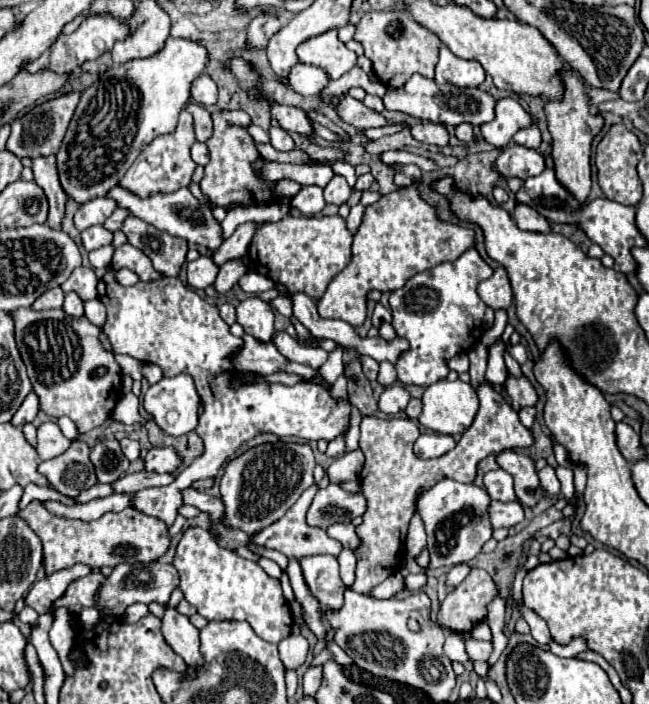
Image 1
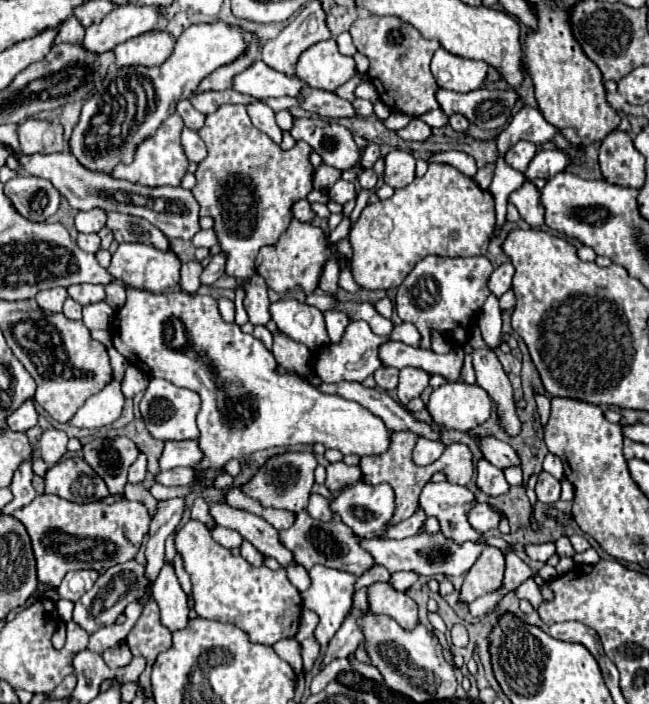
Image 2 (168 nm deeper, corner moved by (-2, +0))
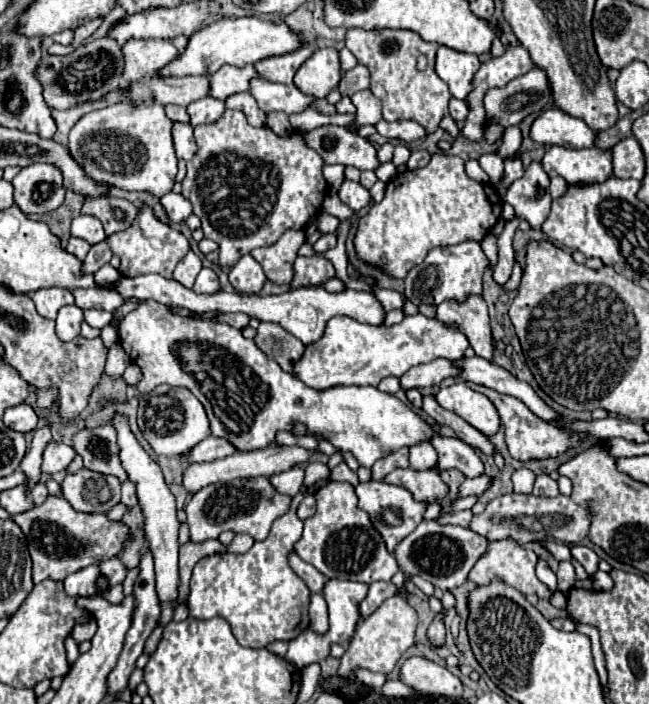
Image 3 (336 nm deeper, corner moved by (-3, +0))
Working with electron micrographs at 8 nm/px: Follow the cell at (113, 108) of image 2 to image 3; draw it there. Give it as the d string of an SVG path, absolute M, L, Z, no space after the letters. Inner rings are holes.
M244 16L244 18L222 18L212 22L210 26L204 26L198 30L186 48L184 54L180 54L174 62L164 66L160 74L212 74L214 70L222 68L224 64L242 68L246 64L256 64L258 60L270 58L270 56L282 56L288 52L294 52L302 46L300 34L290 30L282 20L280 22L268 22L256 16Z

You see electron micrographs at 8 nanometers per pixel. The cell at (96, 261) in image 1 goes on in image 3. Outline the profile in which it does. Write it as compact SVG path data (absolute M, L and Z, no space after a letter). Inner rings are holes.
M106 264L106 266L102 266L96 274L94 274L94 282L96 282L96 286L100 286L100 288L106 288L106 286L114 286L116 282L120 282L120 272L116 270L116 268L112 268L110 264Z

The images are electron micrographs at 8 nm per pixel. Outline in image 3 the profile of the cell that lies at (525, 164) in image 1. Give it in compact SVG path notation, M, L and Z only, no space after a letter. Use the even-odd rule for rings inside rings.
M550 146L542 158L542 166L550 176L562 176L570 186L600 184L612 176L612 152L602 148L570 150Z

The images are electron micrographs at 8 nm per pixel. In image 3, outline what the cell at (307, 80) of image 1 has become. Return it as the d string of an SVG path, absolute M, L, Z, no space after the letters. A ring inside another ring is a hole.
M222 66L218 72L208 74L208 84L210 84L208 96L224 100L230 94L246 92L246 82L250 82L250 78L254 78L254 76L258 76L258 74L254 74L252 66L244 66L244 68Z

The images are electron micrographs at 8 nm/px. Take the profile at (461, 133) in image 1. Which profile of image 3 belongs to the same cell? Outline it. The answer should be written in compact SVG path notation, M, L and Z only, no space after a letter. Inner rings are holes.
M450 98L450 116L456 120L456 122L464 122L466 120L466 114L468 114L468 106L464 100L456 100L456 98Z

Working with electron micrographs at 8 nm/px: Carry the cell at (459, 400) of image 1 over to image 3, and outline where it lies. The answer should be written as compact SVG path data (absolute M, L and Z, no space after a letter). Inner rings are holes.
M464 382L440 388L436 400L442 408L456 412L484 436L492 436L500 428L500 416L498 410L494 410L494 404L484 394L468 388Z

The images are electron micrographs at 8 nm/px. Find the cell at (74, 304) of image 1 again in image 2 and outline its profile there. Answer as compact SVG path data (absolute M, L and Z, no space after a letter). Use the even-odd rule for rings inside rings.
M67 298L65 300L65 306L63 306L63 314L71 320L79 320L81 318L81 304L75 302L73 298Z

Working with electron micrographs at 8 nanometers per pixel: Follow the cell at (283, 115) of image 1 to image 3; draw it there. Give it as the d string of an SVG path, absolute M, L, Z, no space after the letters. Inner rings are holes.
M322 126L316 130L304 132L304 138L308 146L312 146L314 150L318 150L318 154L322 154L326 164L344 164L344 166L354 166L358 170L376 170L380 166L376 148L366 138L360 138L358 134L350 134L350 130L342 126Z

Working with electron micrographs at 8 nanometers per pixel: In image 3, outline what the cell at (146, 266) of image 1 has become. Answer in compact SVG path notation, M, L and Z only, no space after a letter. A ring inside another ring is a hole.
M142 204L138 208L138 216L136 220L130 224L130 228L122 230L122 232L116 232L112 236L106 238L110 250L120 258L120 274L122 276L140 276L140 274L160 274L164 278L172 278L172 272L174 272L174 266L188 254L190 246L188 246L188 238L170 228L168 224L160 222L152 208L148 204Z

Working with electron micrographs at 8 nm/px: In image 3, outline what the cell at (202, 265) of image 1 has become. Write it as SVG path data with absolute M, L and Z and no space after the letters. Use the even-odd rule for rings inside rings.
M190 250L178 264L176 264L176 270L174 270L174 280L178 280L182 286L186 288L192 288L198 272L202 270L202 260Z

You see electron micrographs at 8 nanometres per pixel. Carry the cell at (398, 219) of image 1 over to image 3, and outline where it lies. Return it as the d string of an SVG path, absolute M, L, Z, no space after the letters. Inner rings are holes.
M432 154L424 168L404 170L390 178L384 200L372 204L368 214L360 218L354 238L358 256L368 264L382 266L394 278L406 278L410 268L418 266L432 248L460 244L470 238L482 240L502 212L502 198L494 192L492 206L488 188L488 184L466 176L460 156Z

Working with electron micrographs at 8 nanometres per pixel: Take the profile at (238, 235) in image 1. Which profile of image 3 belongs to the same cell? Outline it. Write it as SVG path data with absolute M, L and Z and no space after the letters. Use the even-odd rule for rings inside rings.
M202 268L202 272L198 274L192 290L196 294L214 294L220 290L220 282L218 282L218 276L212 268Z

